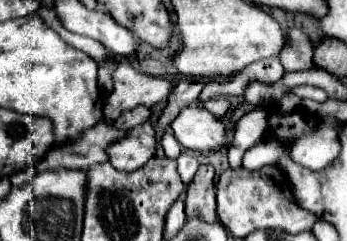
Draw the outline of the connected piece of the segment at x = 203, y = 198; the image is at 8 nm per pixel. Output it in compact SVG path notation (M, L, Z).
M200 165L196 177L186 189L186 217L202 217L216 221L216 193L214 193L214 167Z

